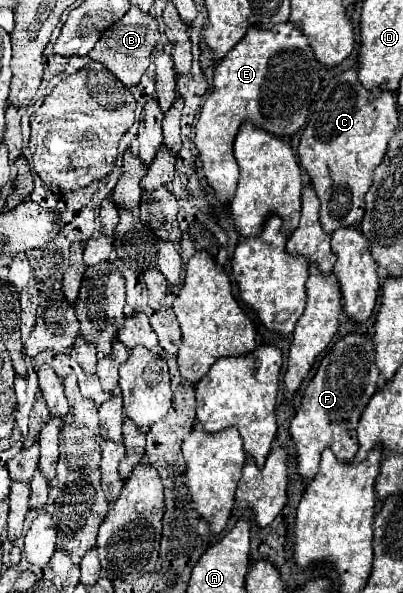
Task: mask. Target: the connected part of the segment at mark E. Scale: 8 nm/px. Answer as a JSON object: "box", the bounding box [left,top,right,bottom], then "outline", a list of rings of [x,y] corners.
{"box":[194,22,322,206],"outline":[[[292,22],[272,30],[248,30],[236,48],[218,62],[212,82],[214,88],[202,106],[194,136],[206,182],[214,190],[218,202],[228,206],[234,198],[238,174],[232,144],[240,126],[252,122],[256,128],[276,138],[292,138],[308,120],[308,108],[320,90],[322,70],[312,50],[308,50],[308,40]]]}

